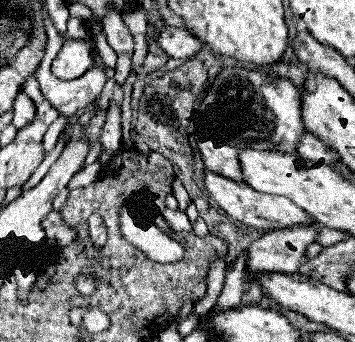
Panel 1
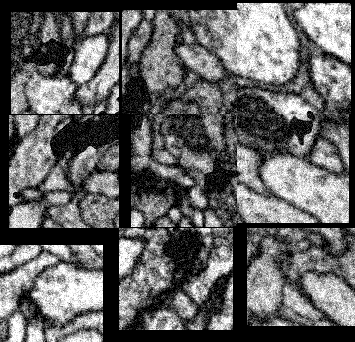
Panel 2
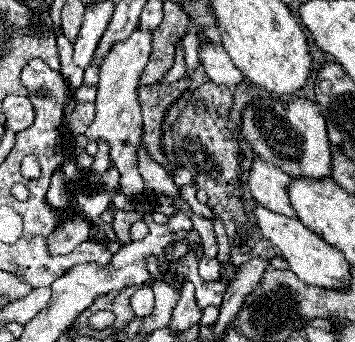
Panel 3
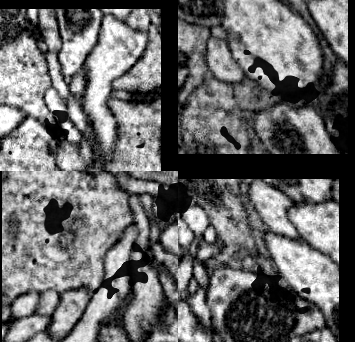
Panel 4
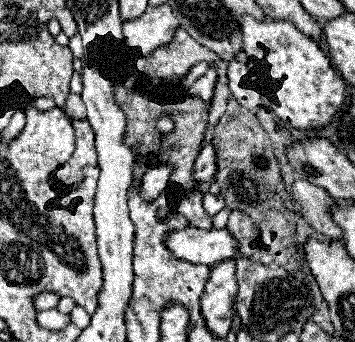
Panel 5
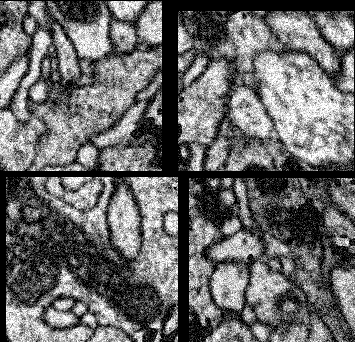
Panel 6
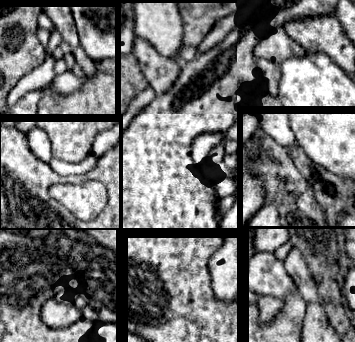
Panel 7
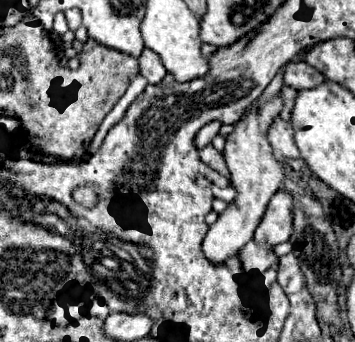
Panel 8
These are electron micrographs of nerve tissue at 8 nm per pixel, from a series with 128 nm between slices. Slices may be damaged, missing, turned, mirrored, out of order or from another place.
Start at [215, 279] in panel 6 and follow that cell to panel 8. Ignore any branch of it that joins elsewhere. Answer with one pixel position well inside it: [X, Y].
[254, 171]

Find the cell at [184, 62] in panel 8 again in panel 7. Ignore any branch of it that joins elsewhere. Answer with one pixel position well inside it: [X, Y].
[157, 20]

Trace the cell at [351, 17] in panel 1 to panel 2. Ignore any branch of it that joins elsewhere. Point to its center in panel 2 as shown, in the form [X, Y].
[344, 30]

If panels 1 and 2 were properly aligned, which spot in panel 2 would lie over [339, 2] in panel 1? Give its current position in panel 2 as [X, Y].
[338, 8]

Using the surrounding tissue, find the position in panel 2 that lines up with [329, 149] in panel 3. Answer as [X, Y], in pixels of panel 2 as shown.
[323, 146]

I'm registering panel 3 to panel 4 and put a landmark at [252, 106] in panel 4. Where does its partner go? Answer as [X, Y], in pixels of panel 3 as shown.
[263, 122]

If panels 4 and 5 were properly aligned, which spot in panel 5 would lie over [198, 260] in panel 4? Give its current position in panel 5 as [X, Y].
[217, 254]

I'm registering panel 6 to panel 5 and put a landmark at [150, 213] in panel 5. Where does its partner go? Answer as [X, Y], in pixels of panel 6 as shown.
[161, 222]

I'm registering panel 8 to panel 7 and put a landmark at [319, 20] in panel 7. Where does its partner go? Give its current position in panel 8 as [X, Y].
[319, 27]

